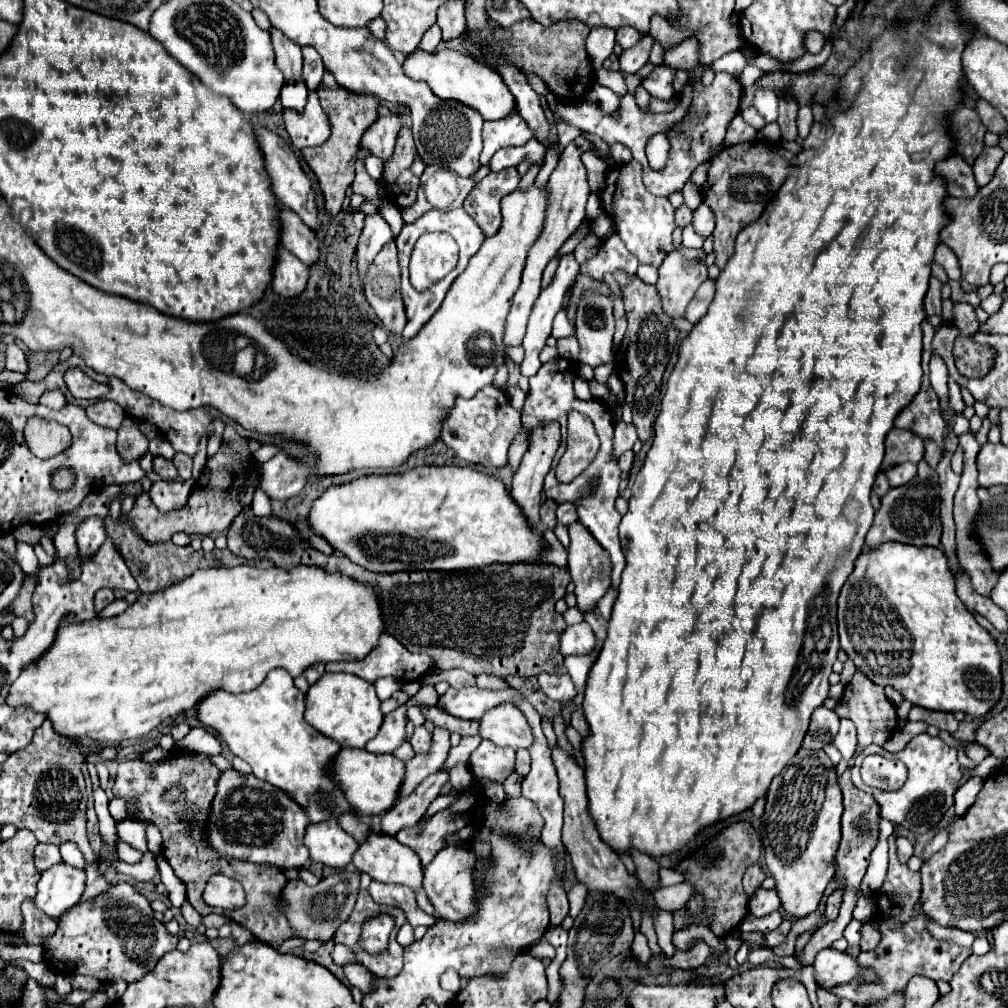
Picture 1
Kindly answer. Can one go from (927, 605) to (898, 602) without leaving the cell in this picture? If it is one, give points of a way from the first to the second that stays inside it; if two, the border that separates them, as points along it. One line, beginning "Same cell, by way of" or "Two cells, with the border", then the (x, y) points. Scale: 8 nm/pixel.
Same cell, by way of (909, 590)

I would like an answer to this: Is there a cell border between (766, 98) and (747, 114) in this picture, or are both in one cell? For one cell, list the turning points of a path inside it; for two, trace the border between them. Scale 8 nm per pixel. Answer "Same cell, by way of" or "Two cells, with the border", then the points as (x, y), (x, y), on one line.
Two cells, with the border (752, 106), (756, 108), (756, 111), (758, 111), (758, 113), (766, 120), (767, 124)

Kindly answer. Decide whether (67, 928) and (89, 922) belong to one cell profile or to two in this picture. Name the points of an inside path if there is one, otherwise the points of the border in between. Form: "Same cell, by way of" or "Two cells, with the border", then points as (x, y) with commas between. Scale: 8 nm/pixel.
Same cell, by way of (79, 929)

